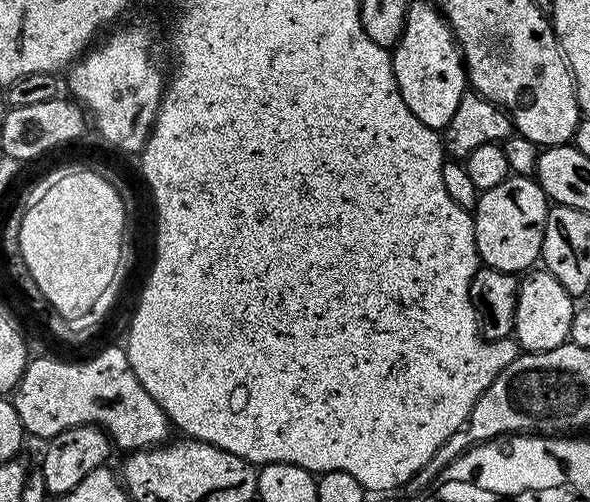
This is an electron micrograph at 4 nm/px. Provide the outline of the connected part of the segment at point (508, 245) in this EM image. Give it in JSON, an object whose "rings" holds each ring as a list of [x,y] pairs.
{"rings":[[[512,176],[501,180],[497,188],[482,191],[473,211],[480,263],[486,269],[516,276],[530,271],[543,253],[548,209],[547,193],[531,176]]]}

